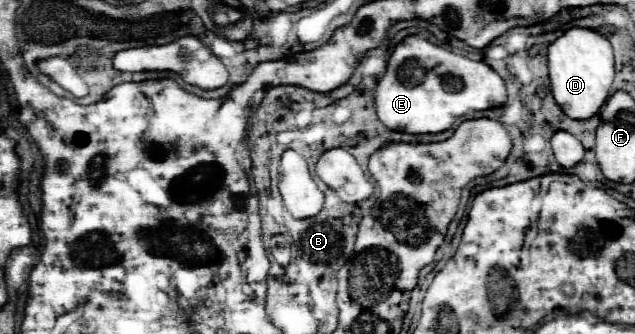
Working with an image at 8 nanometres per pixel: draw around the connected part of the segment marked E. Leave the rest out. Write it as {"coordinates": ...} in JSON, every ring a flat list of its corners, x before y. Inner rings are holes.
{"coordinates":[[418,35,396,45,388,69,376,87,378,119,392,131,412,135,442,133,468,111,484,111,506,103,506,85,488,65,438,47]]}

